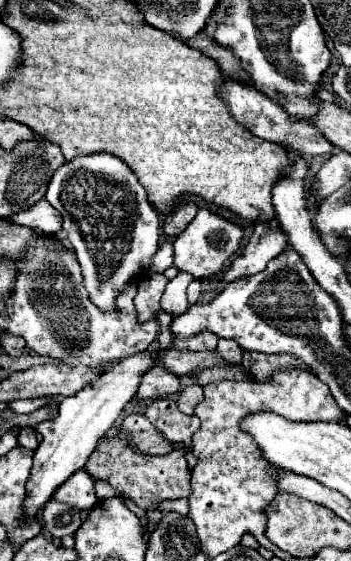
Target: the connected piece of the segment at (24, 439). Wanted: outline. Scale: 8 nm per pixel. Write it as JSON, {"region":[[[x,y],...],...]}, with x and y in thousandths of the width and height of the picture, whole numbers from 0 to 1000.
{"region":[[[83,761],[60,763],[51,777],[51,790],[91,804],[100,804],[111,793],[100,779],[100,768]]]}

